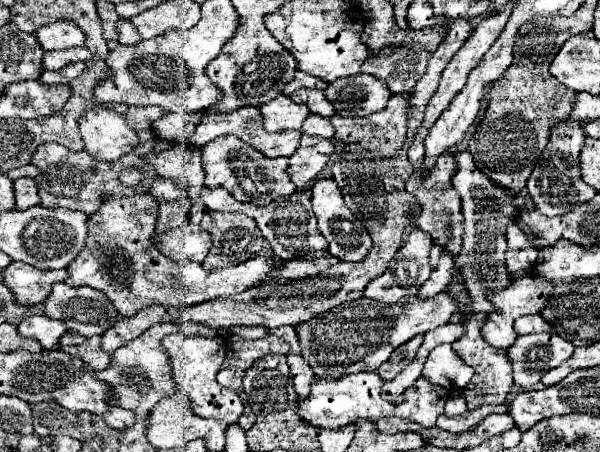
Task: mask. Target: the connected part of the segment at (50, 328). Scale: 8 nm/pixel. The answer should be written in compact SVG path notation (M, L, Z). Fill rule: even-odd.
M30 316L18 324L18 334L22 334L24 338L38 340L46 350L54 348L64 332L66 326L62 326L62 322L50 320L46 316Z

